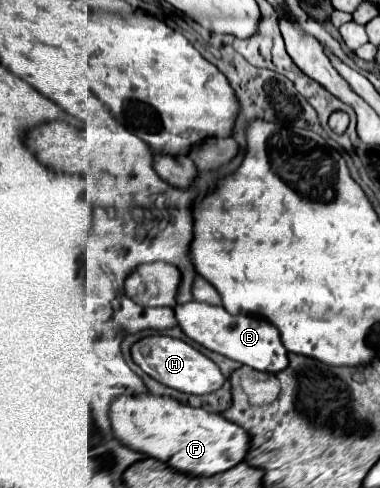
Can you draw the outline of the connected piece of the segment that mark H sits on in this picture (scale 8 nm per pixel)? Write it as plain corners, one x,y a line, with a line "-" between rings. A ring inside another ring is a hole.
165,335
143,337
137,343
133,343
131,355
133,355
133,361
147,375
151,375
159,383
173,387
177,391
183,391
183,393
207,395
207,393
217,391
225,381
219,367
209,357
205,357
201,351
197,351
195,347
191,347
189,343
185,343
181,339
173,339
173,337
165,337

